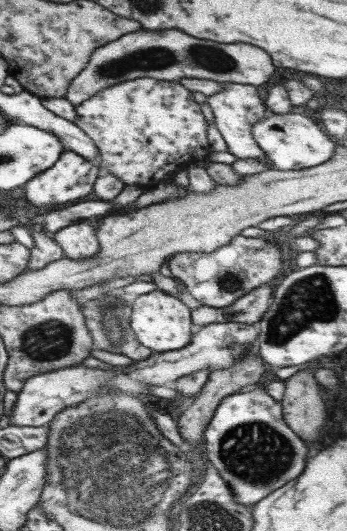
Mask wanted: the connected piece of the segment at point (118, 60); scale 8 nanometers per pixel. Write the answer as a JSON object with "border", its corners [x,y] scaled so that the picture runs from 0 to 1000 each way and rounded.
{"border":[[[507,55],[403,56],[274,92],[248,126],[202,154],[187,185],[222,200],[305,164],[415,145],[501,154],[524,147],[576,147],[744,164],[767,156],[784,137],[790,122],[778,104],[709,81],[611,81],[559,73]]]}

